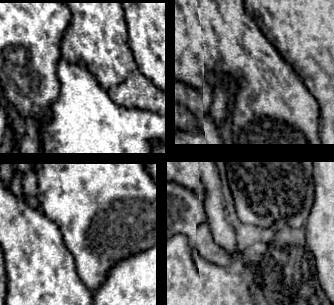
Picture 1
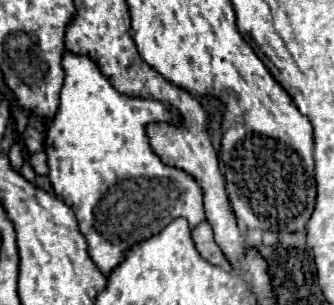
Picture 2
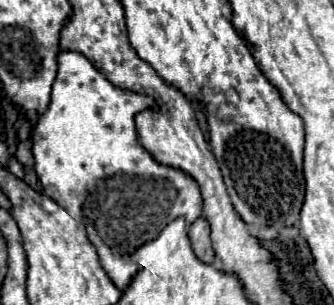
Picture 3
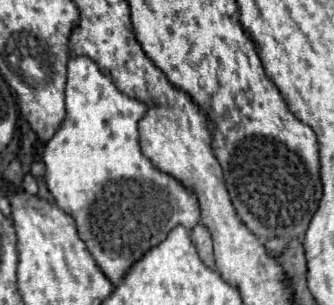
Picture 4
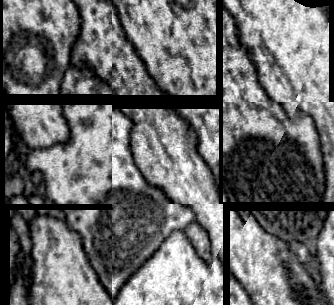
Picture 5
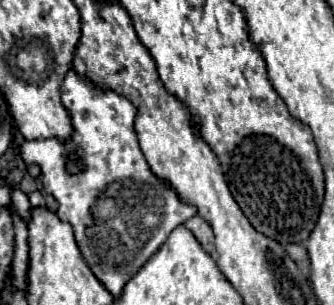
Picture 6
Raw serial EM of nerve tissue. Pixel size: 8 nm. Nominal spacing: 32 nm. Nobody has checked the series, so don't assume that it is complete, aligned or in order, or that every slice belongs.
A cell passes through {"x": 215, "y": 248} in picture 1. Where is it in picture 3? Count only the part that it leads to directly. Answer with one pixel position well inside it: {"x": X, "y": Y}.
{"x": 199, "y": 231}

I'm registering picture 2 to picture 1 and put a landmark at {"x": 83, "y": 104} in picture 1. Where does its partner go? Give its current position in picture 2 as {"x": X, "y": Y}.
{"x": 86, "y": 93}

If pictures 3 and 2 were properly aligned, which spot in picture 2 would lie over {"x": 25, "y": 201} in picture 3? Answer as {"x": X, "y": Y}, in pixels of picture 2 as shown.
{"x": 23, "y": 199}

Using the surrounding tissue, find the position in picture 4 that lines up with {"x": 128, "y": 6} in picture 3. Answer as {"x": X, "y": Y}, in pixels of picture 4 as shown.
{"x": 134, "y": 2}

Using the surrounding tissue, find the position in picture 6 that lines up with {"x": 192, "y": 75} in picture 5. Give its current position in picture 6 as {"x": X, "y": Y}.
{"x": 202, "y": 76}

